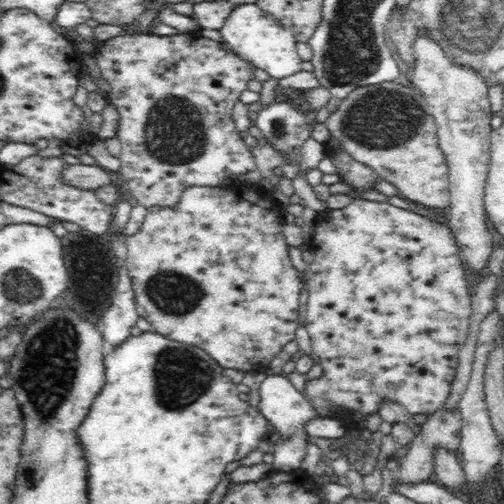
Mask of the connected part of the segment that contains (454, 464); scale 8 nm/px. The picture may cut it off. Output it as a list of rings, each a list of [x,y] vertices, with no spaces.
[[[445,448],[434,450],[433,473],[443,486],[454,490],[462,490],[465,474],[457,452],[450,452]]]

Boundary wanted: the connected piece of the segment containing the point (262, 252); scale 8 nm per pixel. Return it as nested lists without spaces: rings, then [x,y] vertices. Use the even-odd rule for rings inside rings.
[[[234,183],[231,186],[191,186],[182,191],[178,202],[172,207],[148,207],[144,222],[140,230],[132,236],[125,238],[127,245],[127,271],[130,277],[136,310],[139,316],[145,318],[152,328],[162,336],[194,345],[206,351],[222,368],[236,368],[240,371],[252,371],[254,368],[265,369],[268,364],[276,358],[287,342],[294,340],[298,326],[298,308],[300,308],[300,290],[302,290],[302,279],[300,272],[292,265],[288,257],[288,245],[283,236],[281,225],[283,220],[283,207],[275,199],[260,195],[259,186],[246,187]]]

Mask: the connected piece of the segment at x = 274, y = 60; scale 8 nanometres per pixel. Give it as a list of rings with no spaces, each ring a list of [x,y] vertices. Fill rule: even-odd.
[[[257,3],[234,7],[219,31],[224,42],[229,44],[236,54],[251,62],[254,67],[266,70],[272,78],[286,78],[302,70],[302,59],[296,53],[297,39],[293,30],[263,11]]]

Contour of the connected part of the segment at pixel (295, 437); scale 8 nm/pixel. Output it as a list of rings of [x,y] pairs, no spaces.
[[[286,375],[264,376],[263,382],[259,384],[258,394],[260,402],[256,411],[259,412],[268,423],[271,434],[271,451],[273,456],[272,465],[276,471],[294,471],[300,467],[300,463],[306,456],[306,445],[308,433],[306,433],[306,423],[312,418],[316,418],[316,409],[312,407],[310,399],[302,395],[294,385],[286,378]]]

